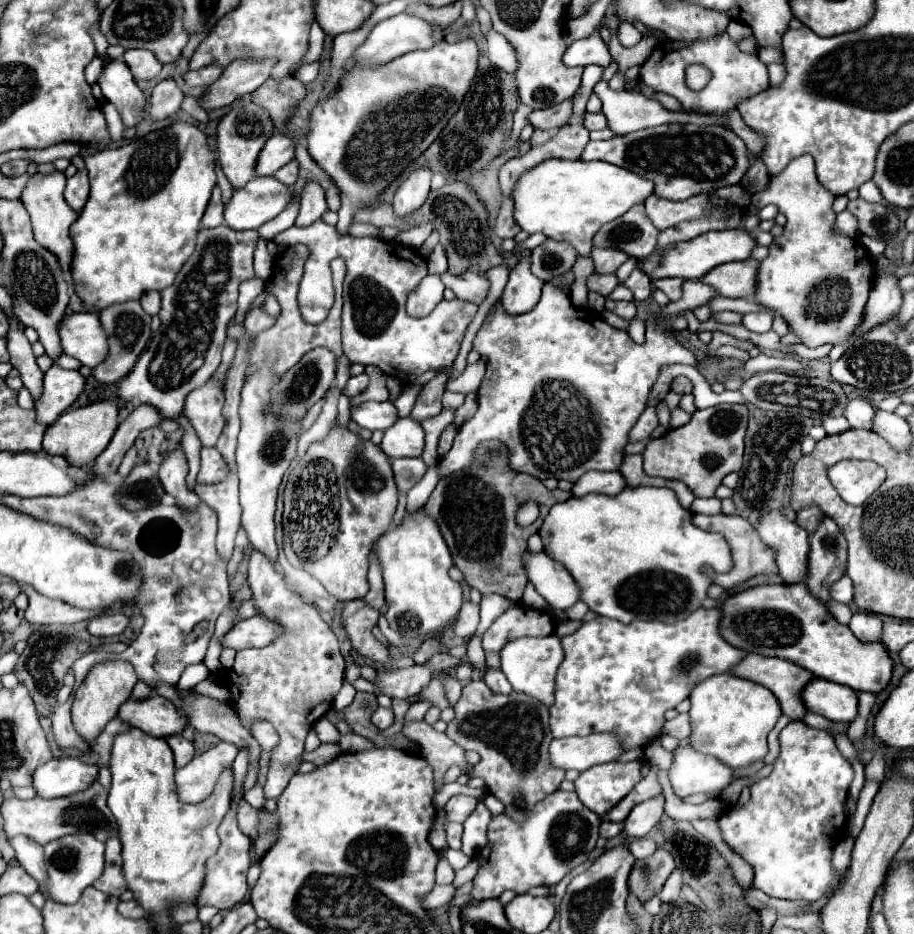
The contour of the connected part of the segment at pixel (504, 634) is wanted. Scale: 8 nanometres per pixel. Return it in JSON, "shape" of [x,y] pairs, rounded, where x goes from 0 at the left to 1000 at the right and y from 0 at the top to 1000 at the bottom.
{"shape":[[[561,647],[555,655],[550,655],[537,672],[528,679],[528,694],[548,698],[548,694],[563,683],[570,681],[601,681],[605,679],[605,664],[598,655],[574,651],[572,647]]]}

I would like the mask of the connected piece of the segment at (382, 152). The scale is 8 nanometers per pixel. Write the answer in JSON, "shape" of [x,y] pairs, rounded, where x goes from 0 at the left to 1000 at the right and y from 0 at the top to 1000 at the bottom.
{"shape":[[[515,41],[500,47],[482,43],[472,54],[445,56],[417,73],[373,81],[373,94],[360,107],[345,111],[338,124],[336,158],[373,203],[375,218],[369,238],[373,251],[380,251],[386,229],[397,221],[410,221],[421,199],[480,146],[513,96],[522,77],[522,60],[522,47]]]}

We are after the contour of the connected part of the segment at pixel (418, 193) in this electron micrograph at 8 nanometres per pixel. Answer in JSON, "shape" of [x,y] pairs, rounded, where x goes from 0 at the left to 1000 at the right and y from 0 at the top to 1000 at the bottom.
{"shape":[[[458,178],[447,184],[447,188],[439,195],[432,206],[430,223],[434,231],[445,231],[458,225],[472,201],[472,182],[467,178]]]}

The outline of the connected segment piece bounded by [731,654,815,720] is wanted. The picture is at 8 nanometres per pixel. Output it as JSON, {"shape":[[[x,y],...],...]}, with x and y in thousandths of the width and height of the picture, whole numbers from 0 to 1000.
{"shape":[[[819,700],[800,719],[809,726],[817,726],[841,737],[850,745],[857,764],[861,764],[865,771],[876,771],[881,767],[876,741],[892,726],[892,722],[885,717],[854,704]]]}

